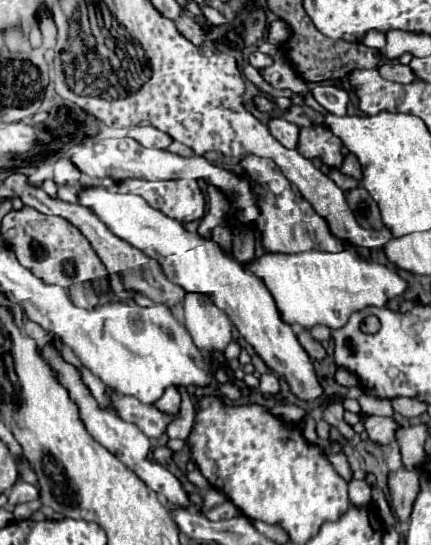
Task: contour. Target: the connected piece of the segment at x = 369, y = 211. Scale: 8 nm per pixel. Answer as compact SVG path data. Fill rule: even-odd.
M361 185L351 189L347 193L347 203L349 203L349 207L351 207L351 211L361 227L365 227L365 229L381 229L383 227L379 207L371 199L367 189L363 189Z

